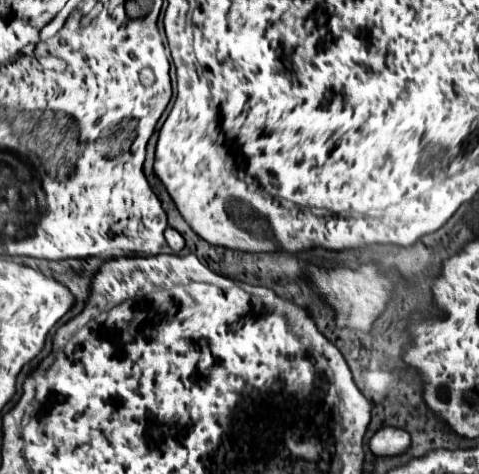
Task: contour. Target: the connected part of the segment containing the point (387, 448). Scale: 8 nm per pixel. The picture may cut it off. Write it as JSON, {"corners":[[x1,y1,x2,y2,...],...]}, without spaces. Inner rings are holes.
{"corners":[[381,427,369,439,369,449,375,455,399,455,407,447,409,447,409,433,399,427]]}

